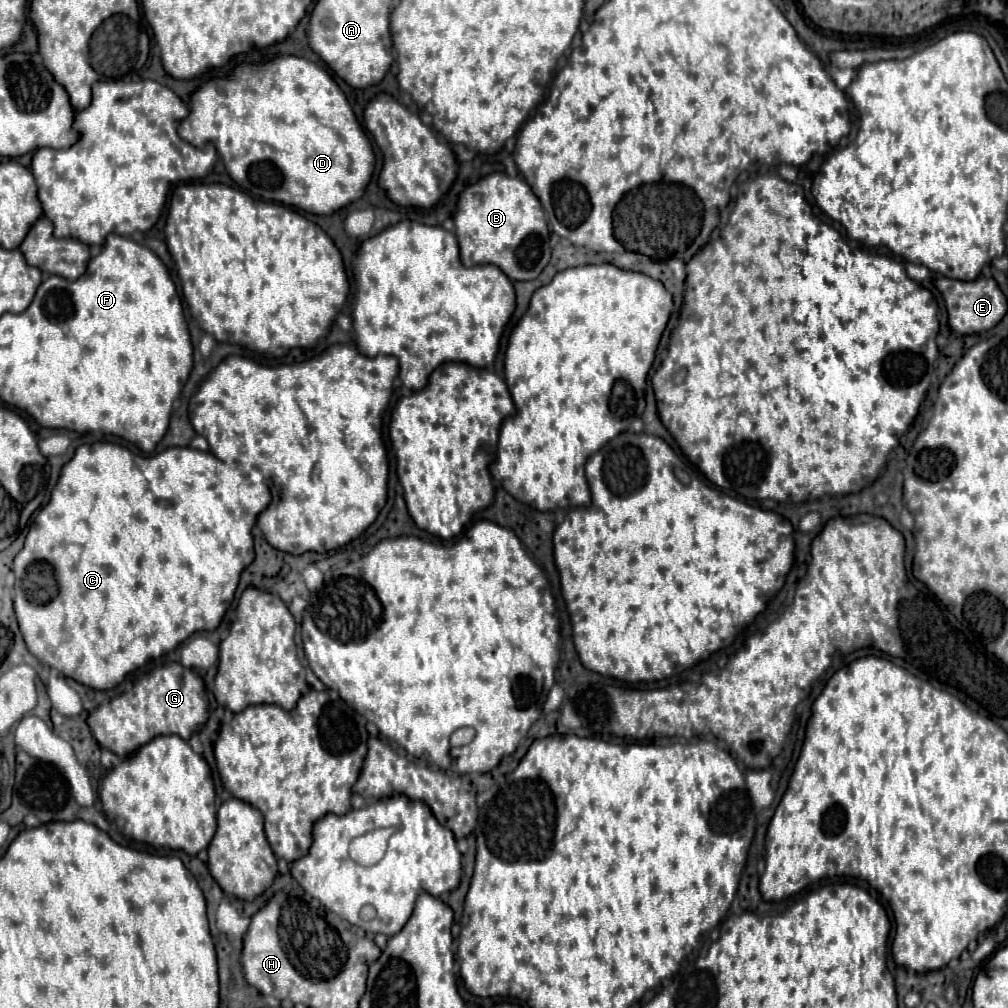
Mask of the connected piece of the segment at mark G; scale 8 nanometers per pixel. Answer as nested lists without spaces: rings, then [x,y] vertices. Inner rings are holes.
[[[178,662],[154,666],[134,682],[130,694],[100,704],[86,718],[98,744],[122,758],[162,734],[176,734],[188,740],[194,730],[200,730],[206,724],[206,720],[208,704],[202,698],[202,678]]]

